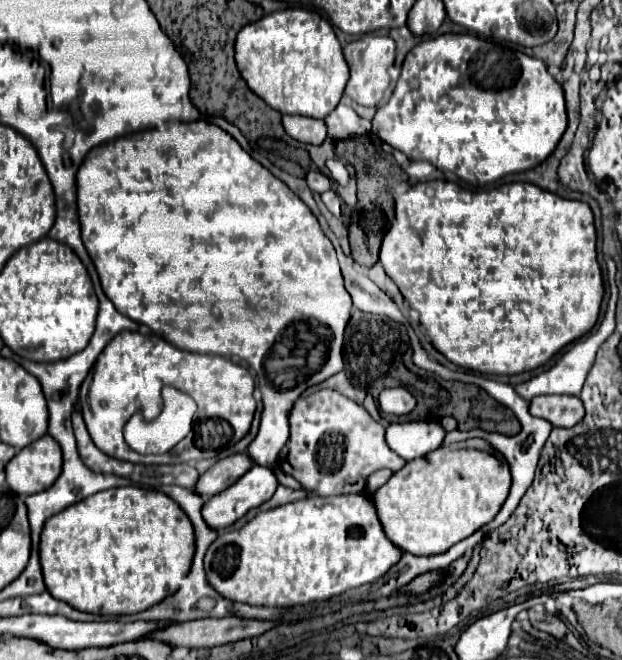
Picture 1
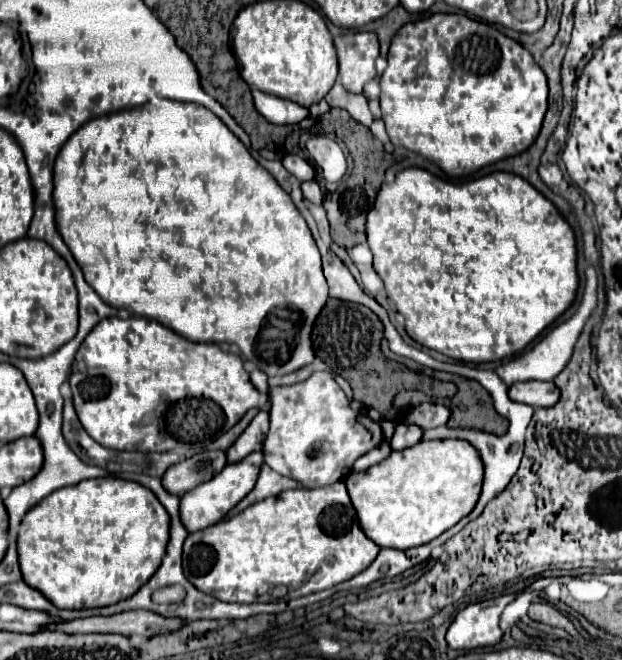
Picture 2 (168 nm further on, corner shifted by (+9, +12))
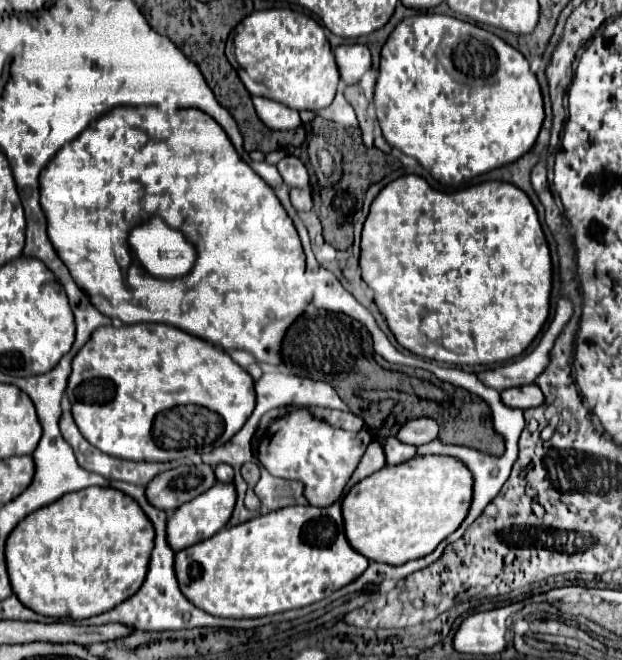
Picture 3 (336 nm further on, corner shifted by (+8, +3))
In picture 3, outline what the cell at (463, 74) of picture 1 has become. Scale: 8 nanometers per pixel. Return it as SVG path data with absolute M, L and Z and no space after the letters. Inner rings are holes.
M431 13L415 15L415 17L409 17L409 19L401 21L395 27L395 31L389 35L389 39L387 39L387 43L383 45L383 51L381 51L381 69L379 69L379 79L377 79L377 85L375 85L373 103L375 103L375 109L377 109L377 121L383 129L383 135L387 139L387 143L391 147L403 151L405 155L415 157L433 175L433 179L443 183L443 185L461 185L461 183L471 181L477 175L483 175L491 169L497 169L501 165L517 161L519 157L523 157L533 147L533 143L535 143L535 139L541 131L543 119L545 119L539 81L537 81L535 73L531 73L529 61L517 49L513 49L511 45L507 45L497 35L493 35L493 33L473 25L473 23L467 23L467 21L449 17L449 15L431 15Z

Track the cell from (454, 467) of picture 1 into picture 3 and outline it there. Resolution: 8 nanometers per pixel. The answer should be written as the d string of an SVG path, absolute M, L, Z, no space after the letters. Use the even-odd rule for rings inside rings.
M417 455L395 467L385 465L353 485L343 499L347 539L369 561L401 565L419 559L459 529L471 507L471 489L471 471L449 455Z

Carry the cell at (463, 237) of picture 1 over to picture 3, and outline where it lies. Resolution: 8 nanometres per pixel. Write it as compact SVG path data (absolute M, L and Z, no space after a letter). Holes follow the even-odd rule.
M405 175L395 179L371 203L369 217L363 225L363 235L361 235L359 265L361 265L363 281L375 291L375 303L385 313L389 329L393 331L399 345L409 349L413 355L427 357L439 363L475 367L475 365L493 365L493 363L515 359L531 345L531 341L541 333L543 325L549 319L549 299L551 299L551 287L553 287L553 263L551 263L549 243L545 239L545 233L541 229L541 223L531 199L527 197L525 191L521 191L519 187L511 183L487 181L487 183L467 187L463 191L441 193L441 191L435 191L423 177L417 177L417 175Z

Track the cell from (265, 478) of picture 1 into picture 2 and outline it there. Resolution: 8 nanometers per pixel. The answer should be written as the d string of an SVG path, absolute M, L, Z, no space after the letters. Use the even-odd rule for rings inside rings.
M252 452L242 462L228 464L218 476L214 476L206 484L200 484L198 488L186 492L186 496L180 498L180 520L184 528L188 532L198 532L220 522L224 514L232 510L246 496L246 492L250 492L250 488L254 488L254 476L258 476L258 468L262 462L262 452Z

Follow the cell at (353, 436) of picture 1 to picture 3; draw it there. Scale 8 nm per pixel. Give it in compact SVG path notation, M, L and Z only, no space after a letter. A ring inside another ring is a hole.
M297 409L281 417L269 429L269 435L259 443L259 461L275 477L301 481L305 485L307 501L315 507L323 507L339 499L345 483L359 465L371 441L373 433L369 429L359 433L333 429L327 423L313 419L305 409Z

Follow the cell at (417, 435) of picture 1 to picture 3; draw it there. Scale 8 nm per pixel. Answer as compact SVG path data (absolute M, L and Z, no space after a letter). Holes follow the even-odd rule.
M379 437L379 443L383 445L383 451L385 451L389 465L399 465L407 459L413 459L417 453L415 445L401 443L397 437Z

